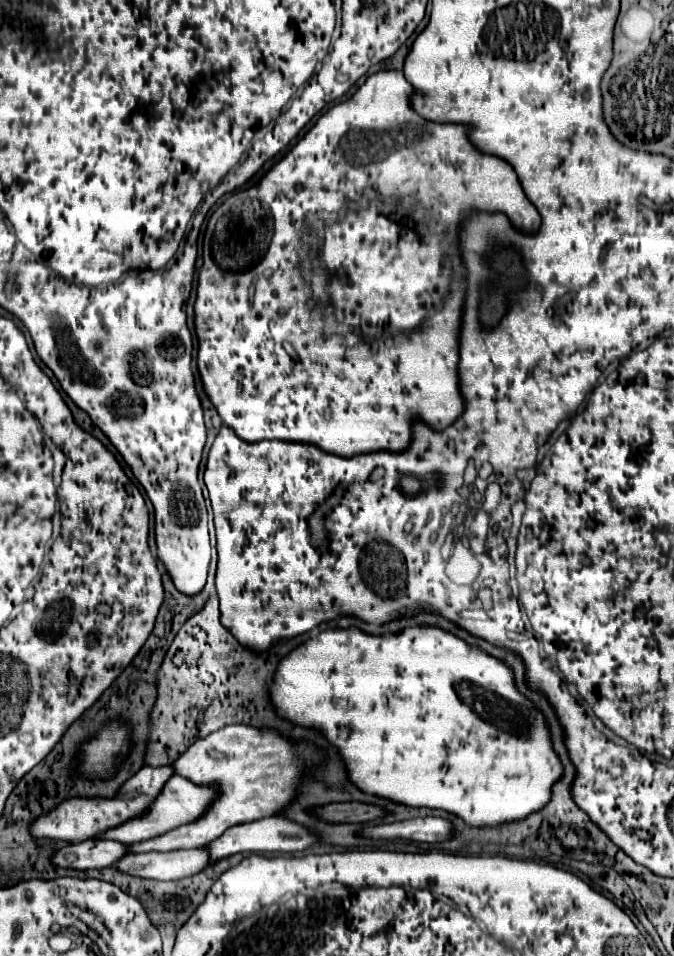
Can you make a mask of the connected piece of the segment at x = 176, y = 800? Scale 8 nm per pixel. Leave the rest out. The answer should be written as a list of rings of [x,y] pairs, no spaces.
[[[170,777],[168,783],[164,783],[162,791],[158,793],[158,797],[150,803],[150,807],[138,815],[132,817],[128,821],[124,821],[122,825],[116,825],[100,835],[96,835],[96,839],[112,839],[112,841],[120,841],[120,843],[134,843],[134,841],[142,841],[142,839],[152,839],[156,835],[162,835],[164,831],[176,829],[184,823],[190,823],[194,819],[198,819],[204,809],[210,805],[210,801],[214,799],[214,791],[208,787],[196,787],[194,783],[190,783],[184,777]]]

